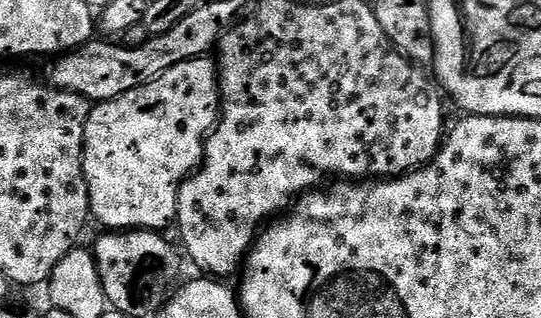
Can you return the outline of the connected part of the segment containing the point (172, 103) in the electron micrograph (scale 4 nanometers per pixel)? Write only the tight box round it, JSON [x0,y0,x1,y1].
[84,55,220,231]

